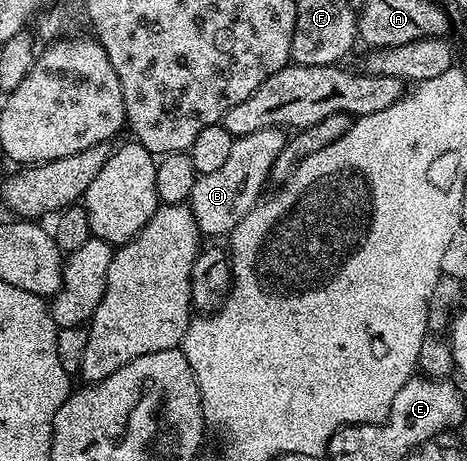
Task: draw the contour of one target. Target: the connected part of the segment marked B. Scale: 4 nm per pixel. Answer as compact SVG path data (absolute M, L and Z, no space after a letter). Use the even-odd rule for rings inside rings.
M263 128L254 130L254 134L235 137L226 163L210 174L197 175L190 207L196 225L205 237L227 237L234 230L234 226L238 226L238 222L246 218L249 210L261 199L265 191L264 184L269 183L268 175L274 166L274 158L282 154L285 139L286 132L283 128Z

